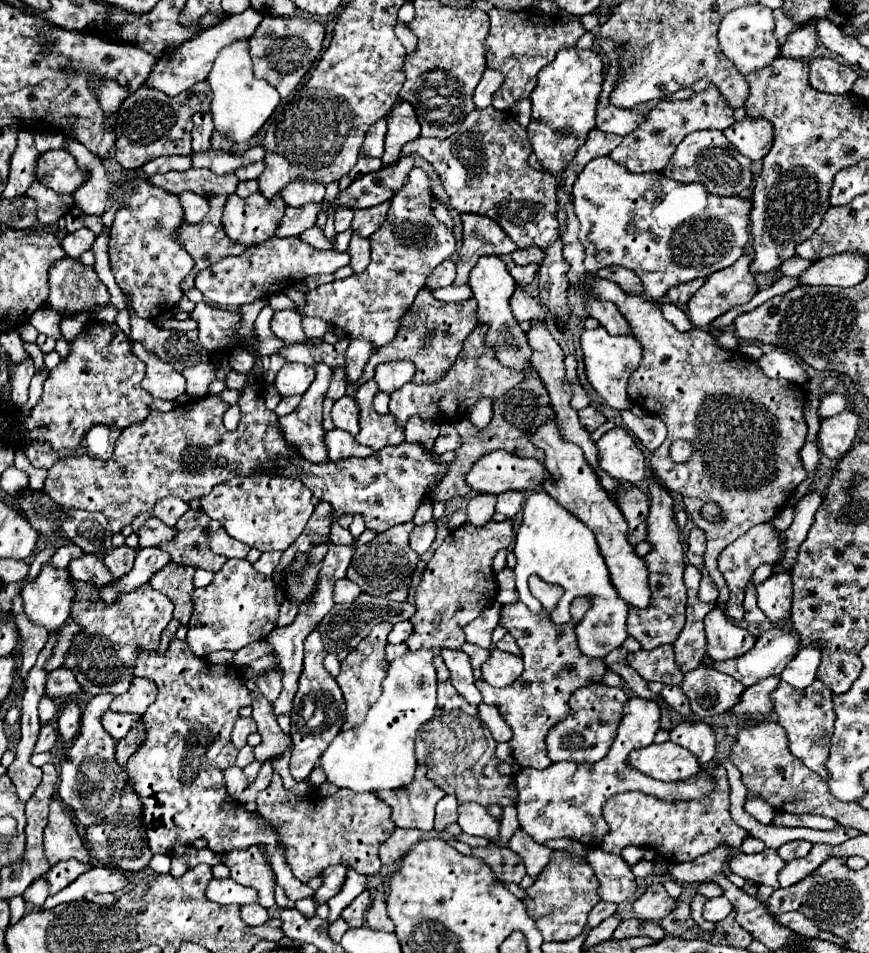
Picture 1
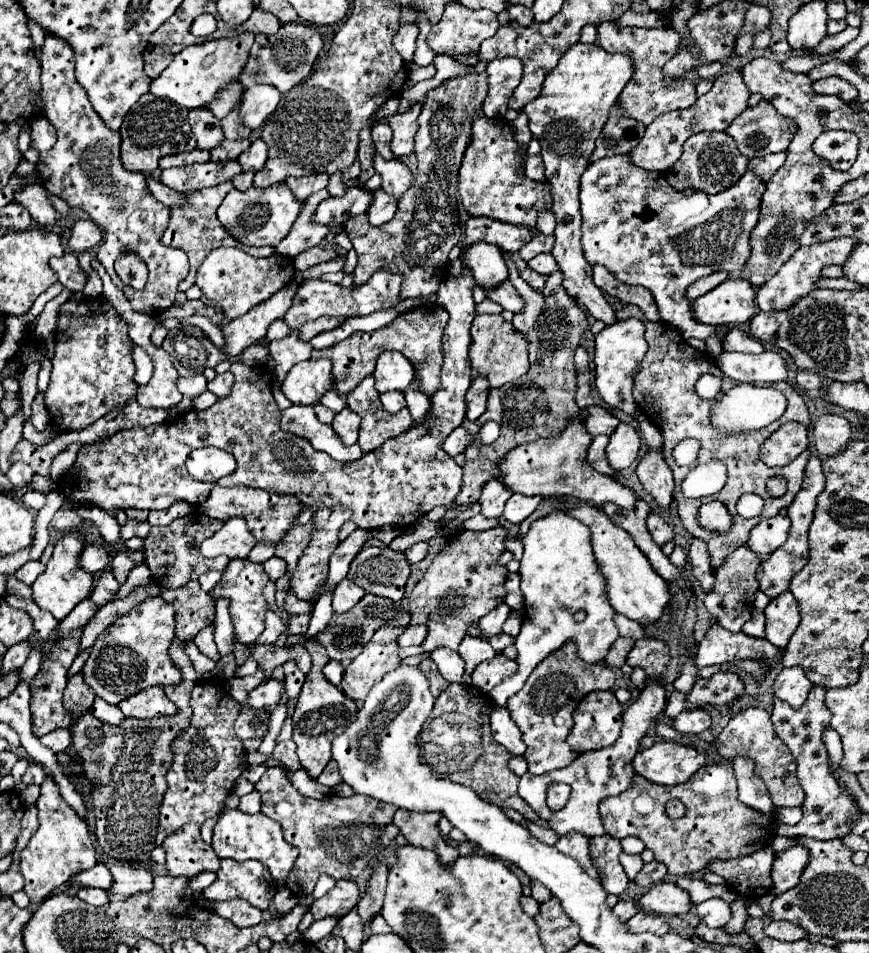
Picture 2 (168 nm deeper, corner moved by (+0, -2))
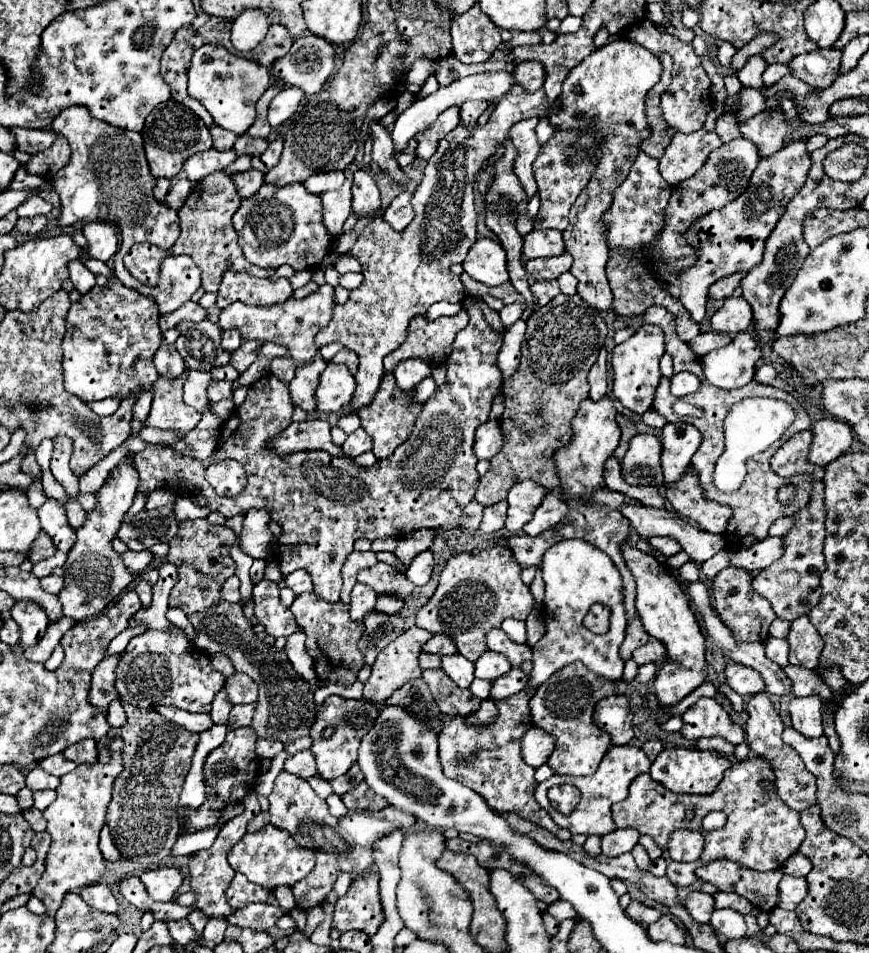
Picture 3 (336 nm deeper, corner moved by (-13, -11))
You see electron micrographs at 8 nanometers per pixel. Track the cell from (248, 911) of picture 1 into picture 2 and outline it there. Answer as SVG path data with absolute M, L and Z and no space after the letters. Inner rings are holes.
M234 898L234 900L226 900L226 902L210 902L210 906L216 914L232 920L238 928L246 928L246 926L256 926L262 920L262 910L250 906L246 900Z

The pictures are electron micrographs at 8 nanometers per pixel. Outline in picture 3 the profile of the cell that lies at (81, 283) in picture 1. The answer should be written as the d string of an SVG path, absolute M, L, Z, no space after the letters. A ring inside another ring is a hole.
M79 259L69 263L69 279L73 281L73 285L79 293L87 293L95 285L95 275Z

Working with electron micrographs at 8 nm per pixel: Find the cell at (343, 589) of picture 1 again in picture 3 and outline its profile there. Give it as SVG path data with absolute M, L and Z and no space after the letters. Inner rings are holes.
M357 583L351 591L351 619L359 621L363 619L369 611L373 611L377 601L377 593L363 583Z

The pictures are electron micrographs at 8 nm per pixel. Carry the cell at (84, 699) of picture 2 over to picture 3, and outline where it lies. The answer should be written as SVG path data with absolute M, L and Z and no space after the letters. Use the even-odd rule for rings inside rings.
M109 655L105 657L93 671L93 681L91 681L91 691L89 691L89 703L95 707L107 709L113 699L117 699L117 689L115 689L115 669L119 663L121 655Z

